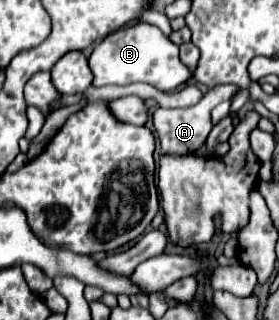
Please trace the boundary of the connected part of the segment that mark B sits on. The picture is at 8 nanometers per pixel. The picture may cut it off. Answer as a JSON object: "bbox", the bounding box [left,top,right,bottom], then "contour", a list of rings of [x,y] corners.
{"bbox":[90,21,192,91],"contour":[[[142,21],[122,27],[102,39],[90,55],[90,69],[94,75],[92,87],[130,85],[142,81],[160,91],[176,91],[192,77],[188,67],[178,57],[178,45],[174,45],[158,27]]]}

